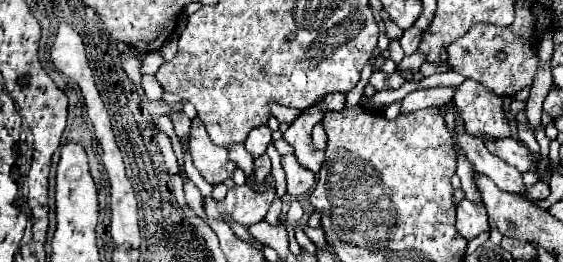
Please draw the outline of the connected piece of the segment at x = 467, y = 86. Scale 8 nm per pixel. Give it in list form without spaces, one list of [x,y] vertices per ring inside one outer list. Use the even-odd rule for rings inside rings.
[[[467,78],[455,90],[457,90],[457,94],[453,96],[453,102],[459,108],[463,124],[465,124],[465,128],[467,128],[469,134],[473,134],[477,138],[483,138],[483,136],[487,136],[487,138],[509,136],[509,124],[507,124],[507,118],[505,118],[505,112],[503,112],[503,100],[501,100],[501,96],[493,94],[491,90],[487,90],[479,82],[473,82],[471,78]]]

